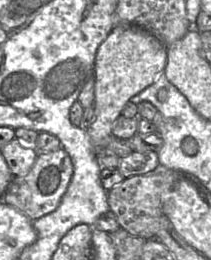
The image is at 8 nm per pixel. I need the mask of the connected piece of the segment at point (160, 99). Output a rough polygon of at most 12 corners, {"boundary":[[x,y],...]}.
{"boundary":[[164,73],[134,95],[135,105],[150,102],[164,123],[176,119],[188,100]]}

